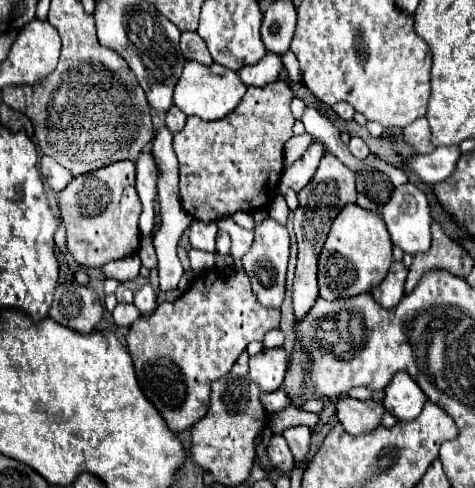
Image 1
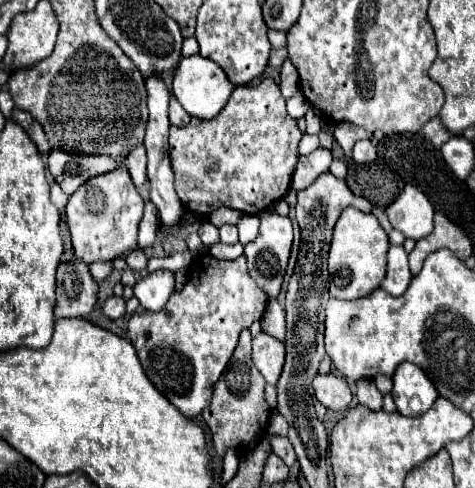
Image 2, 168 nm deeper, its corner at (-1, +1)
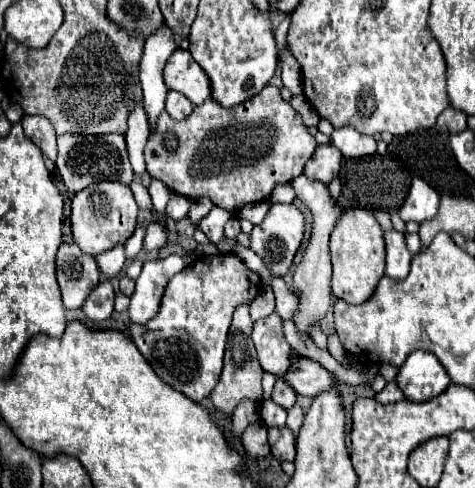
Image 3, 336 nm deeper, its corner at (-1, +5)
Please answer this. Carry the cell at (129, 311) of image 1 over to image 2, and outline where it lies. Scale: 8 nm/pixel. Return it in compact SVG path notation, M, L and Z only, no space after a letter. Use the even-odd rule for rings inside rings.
M112 295L112 297L108 297L106 303L102 305L102 313L104 313L108 319L120 319L120 317L124 317L124 307L126 307L124 299Z

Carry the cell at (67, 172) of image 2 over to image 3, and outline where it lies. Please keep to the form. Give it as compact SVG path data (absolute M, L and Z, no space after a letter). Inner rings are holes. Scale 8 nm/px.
M110 133L110 135L60 135L58 137L58 159L56 169L68 187L68 191L76 193L86 189L96 181L120 181L130 185L134 173L128 161L124 135Z

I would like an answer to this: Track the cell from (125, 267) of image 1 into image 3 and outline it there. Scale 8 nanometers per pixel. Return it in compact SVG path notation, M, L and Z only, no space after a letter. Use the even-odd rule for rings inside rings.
M150 223L146 229L146 237L144 237L144 251L154 251L154 249L162 249L166 245L166 233L158 223Z

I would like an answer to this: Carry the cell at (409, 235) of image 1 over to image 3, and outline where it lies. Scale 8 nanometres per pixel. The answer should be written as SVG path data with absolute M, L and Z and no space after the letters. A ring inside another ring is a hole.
M414 179L412 185L410 185L410 191L404 199L404 205L398 209L398 215L404 223L408 221L416 221L416 223L422 223L422 221L428 221L436 215L438 211L438 193L422 179Z

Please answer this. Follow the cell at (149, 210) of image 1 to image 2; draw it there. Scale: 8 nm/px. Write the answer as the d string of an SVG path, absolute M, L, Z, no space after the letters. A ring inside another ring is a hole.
M136 145L124 159L124 167L128 169L132 181L136 187L142 187L146 183L146 149L144 145Z

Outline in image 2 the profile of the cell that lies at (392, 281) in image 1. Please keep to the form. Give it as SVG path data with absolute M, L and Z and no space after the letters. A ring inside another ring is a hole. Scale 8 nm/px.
M390 245L388 247L388 273L380 287L386 293L390 293L392 297L400 297L408 289L410 279L412 279L412 275L408 269L408 255L406 255L404 247Z

